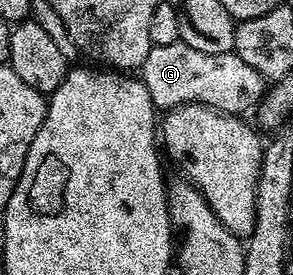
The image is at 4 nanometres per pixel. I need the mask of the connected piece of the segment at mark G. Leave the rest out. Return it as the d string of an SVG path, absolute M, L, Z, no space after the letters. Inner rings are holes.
M177 42L170 46L152 47L150 54L146 54L146 62L144 67L139 69L138 76L144 81L146 90L150 90L152 105L158 110L176 108L179 104L205 104L219 112L240 116L251 113L259 105L266 91L264 77L258 74L258 70L254 70L254 66L242 62L242 58L238 58L235 52L203 53L183 42Z

